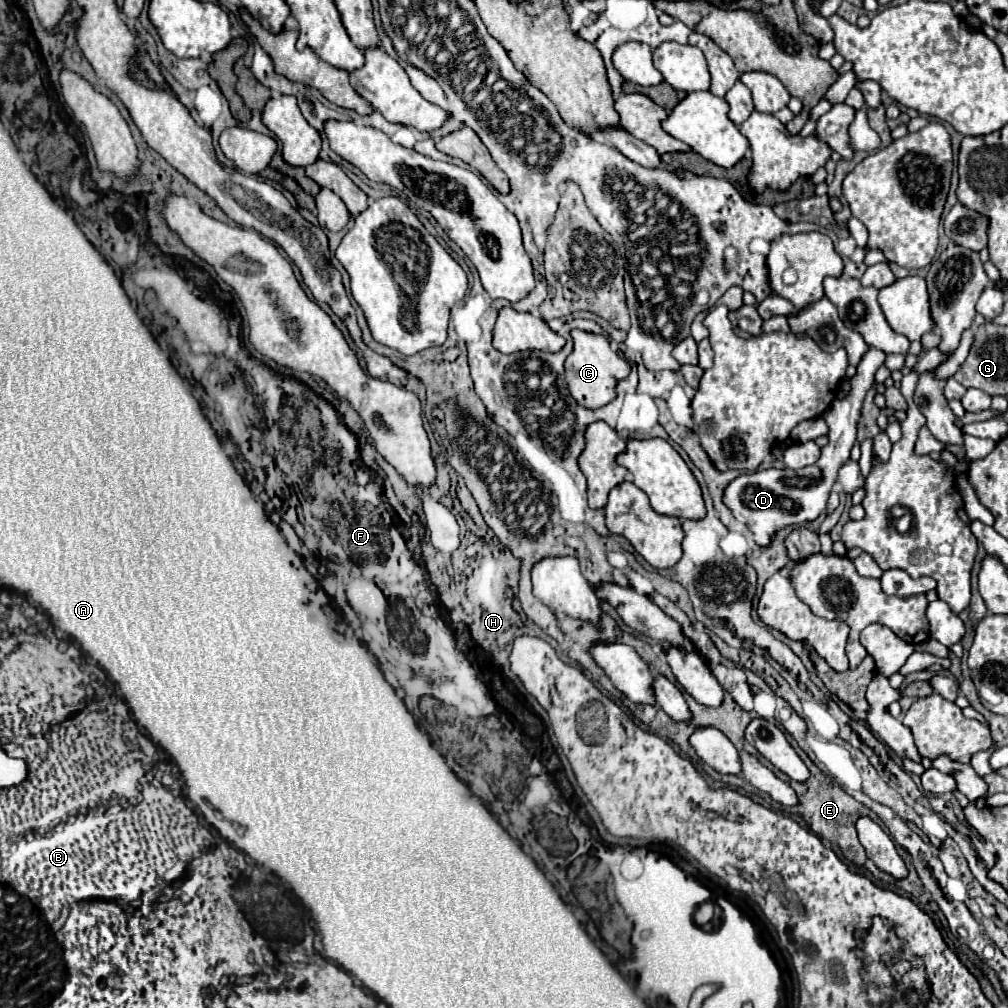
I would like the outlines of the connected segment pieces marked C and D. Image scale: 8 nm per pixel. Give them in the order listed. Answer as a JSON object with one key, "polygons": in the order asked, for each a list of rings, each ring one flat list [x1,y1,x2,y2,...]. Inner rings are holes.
{"polygons":[[[573,329,571,337,573,351,565,361,565,381,569,385,569,391,575,397,575,401,579,401,579,405,583,407,603,407,615,399,615,385,619,379,629,375,631,365,611,349,609,339,603,335]],[[869,347,861,363,857,365,857,375,849,379,851,383,849,393,841,399,835,399,831,407,827,409,827,413,823,415,829,425,829,435,827,435,829,443,821,449,821,457,817,463,803,469,765,469,765,471,743,473,725,487,723,503,731,509,737,521,749,527,755,543,769,545,769,539,777,529,813,521,825,509,829,493,837,479,839,465,843,465,843,461,849,459,849,451,857,439,857,425,859,425,859,417,863,409,863,399,867,391,873,387,875,383,873,375,885,363,885,359,887,359,887,353,883,353,881,349],[795,477,799,477,797,485,787,485,787,479,795,479]]]}

